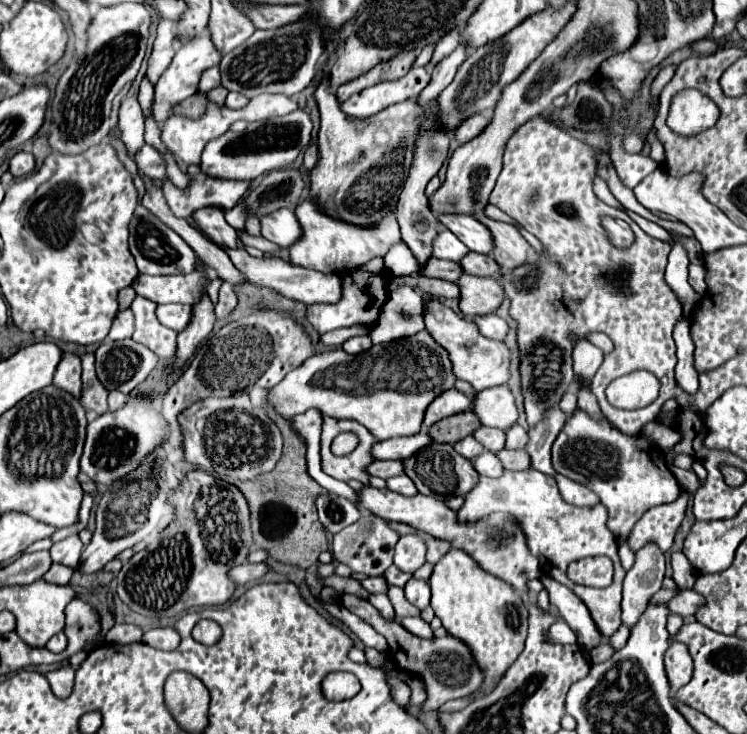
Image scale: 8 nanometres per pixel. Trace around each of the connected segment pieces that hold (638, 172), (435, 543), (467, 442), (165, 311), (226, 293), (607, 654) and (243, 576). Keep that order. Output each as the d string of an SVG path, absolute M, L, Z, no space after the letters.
M608 135L608 141L610 141L610 157L614 163L614 169L626 187L636 187L646 175L658 169L658 163L654 163L646 155L624 153L622 135Z
M426 537L426 561L430 561L432 565L438 563L438 559L442 559L446 555L446 551L450 551L450 543L444 539L434 539L434 537Z
M470 435L470 437L464 437L462 441L458 441L458 443L454 443L454 449L460 453L460 455L464 455L466 459L470 459L470 461L474 461L482 451L484 451L484 447Z
M184 303L158 305L156 317L164 327L170 327L174 331L182 331L190 321L190 305L184 305Z
M222 283L220 287L220 297L218 297L218 303L216 303L216 317L218 319L224 319L228 317L234 307L236 307L238 299L236 299L236 293L234 293L234 287L230 283Z
M600 643L598 647L594 647L590 653L590 661L592 659L610 659L614 655L614 647L610 643Z
M262 561L262 563L242 563L234 569L230 569L230 577L232 581L236 581L238 585L244 585L248 581L258 581L260 577L264 577L268 573L268 563Z

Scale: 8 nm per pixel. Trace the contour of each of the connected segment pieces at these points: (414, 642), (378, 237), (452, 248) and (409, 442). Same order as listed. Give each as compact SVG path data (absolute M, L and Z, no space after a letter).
M342 595L342 601L340 603L346 609L352 609L362 621L366 621L368 625L372 625L380 635L386 637L390 659L402 671L412 673L412 675L422 675L426 679L428 699L424 703L424 711L438 709L440 705L444 705L450 699L458 699L458 697L470 695L470 693L474 693L482 685L482 679L484 679L482 669L478 669L472 651L466 647L466 643L460 643L460 639L454 639L452 635L432 637L432 639L416 637L410 631L406 631L398 621L384 619L380 615L380 611L370 601L360 599L360 597L354 597L354 595Z
M306 199L298 209L296 215L302 223L304 235L302 239L290 247L292 251L292 259L290 263L296 263L298 267L306 267L306 269L314 269L320 273L338 273L338 271L348 271L350 267L358 267L368 263L374 257L384 257L388 253L388 249L394 243L400 243L400 227L398 221L388 215L382 219L382 223L364 229L364 227L352 227L350 223L338 221L338 219L330 219L328 215L324 215L316 203L312 199Z
M442 231L438 233L438 239L434 241L434 257L438 259L448 259L448 261L460 261L470 253L468 247L452 233L452 231Z
M420 431L414 437L394 437L380 441L372 447L372 455L376 459L408 459L410 455L414 455L414 451L420 451L430 443L430 435L426 431Z

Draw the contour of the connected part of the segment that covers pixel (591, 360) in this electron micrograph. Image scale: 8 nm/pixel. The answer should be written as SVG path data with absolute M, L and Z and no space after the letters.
M574 339L574 351L572 351L572 361L574 361L574 373L578 379L590 383L598 367L602 365L604 353L596 345L592 345L588 339Z

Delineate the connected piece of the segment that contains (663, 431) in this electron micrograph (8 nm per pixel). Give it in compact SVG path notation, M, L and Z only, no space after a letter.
M650 421L648 425L644 425L642 433L648 435L652 441L656 441L662 449L670 449L670 447L674 447L676 443L680 443L680 439L682 439L676 429L658 425L658 423L654 423L654 421Z

